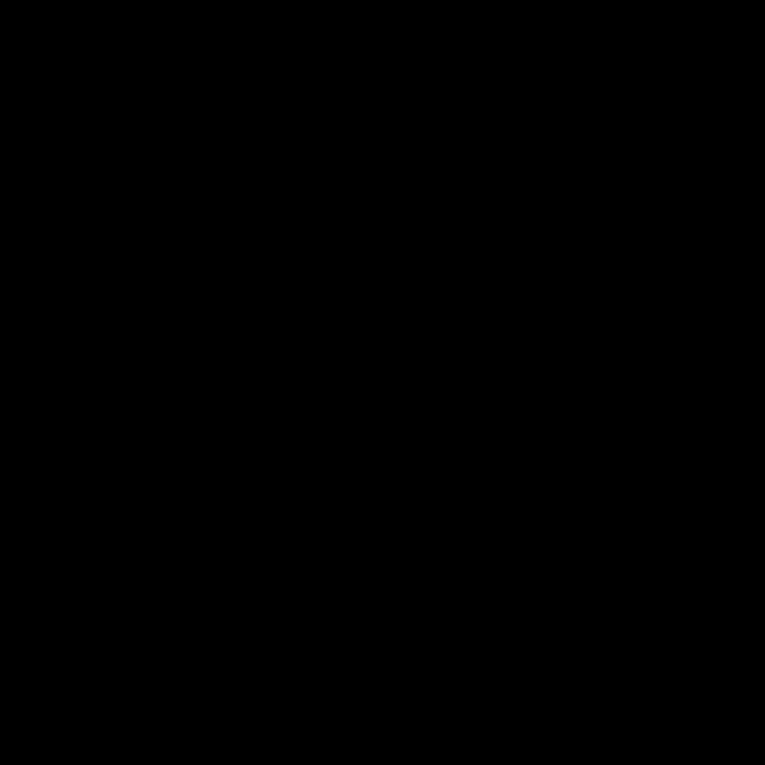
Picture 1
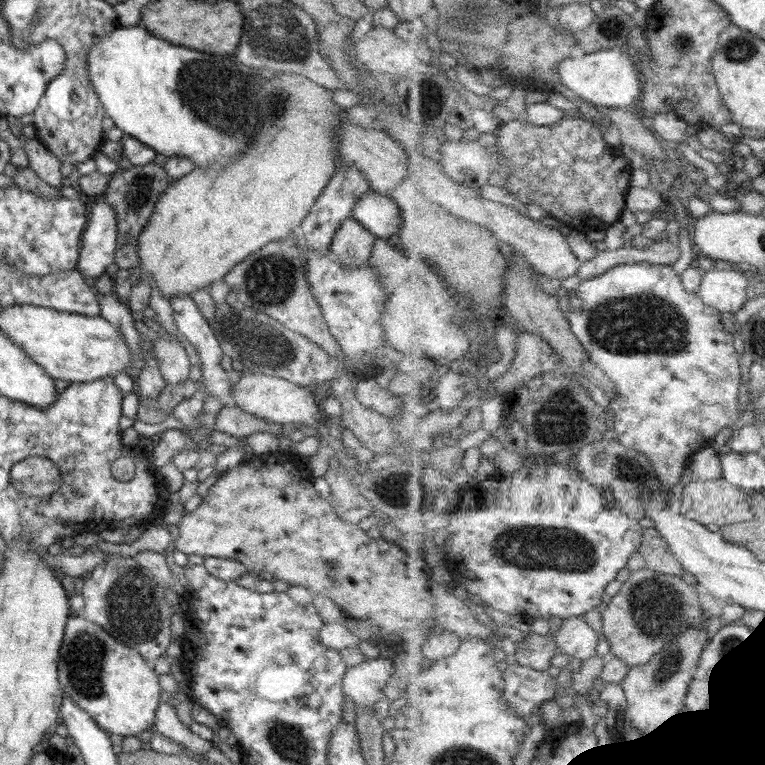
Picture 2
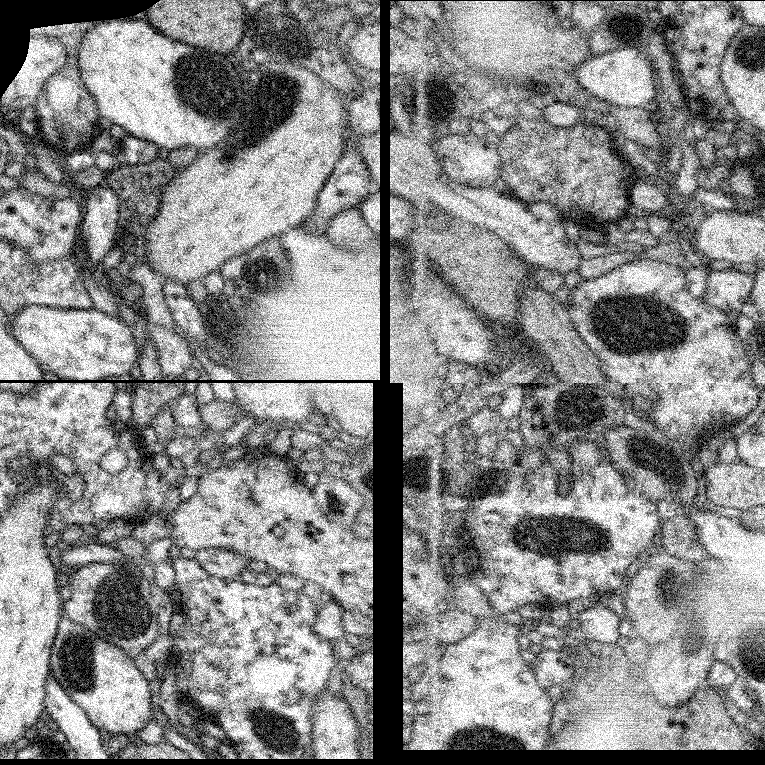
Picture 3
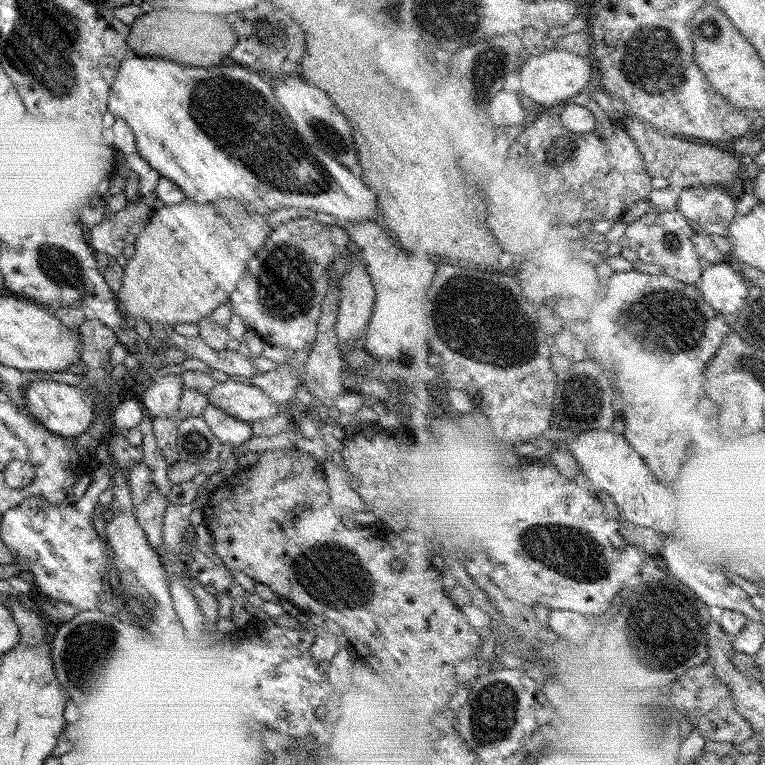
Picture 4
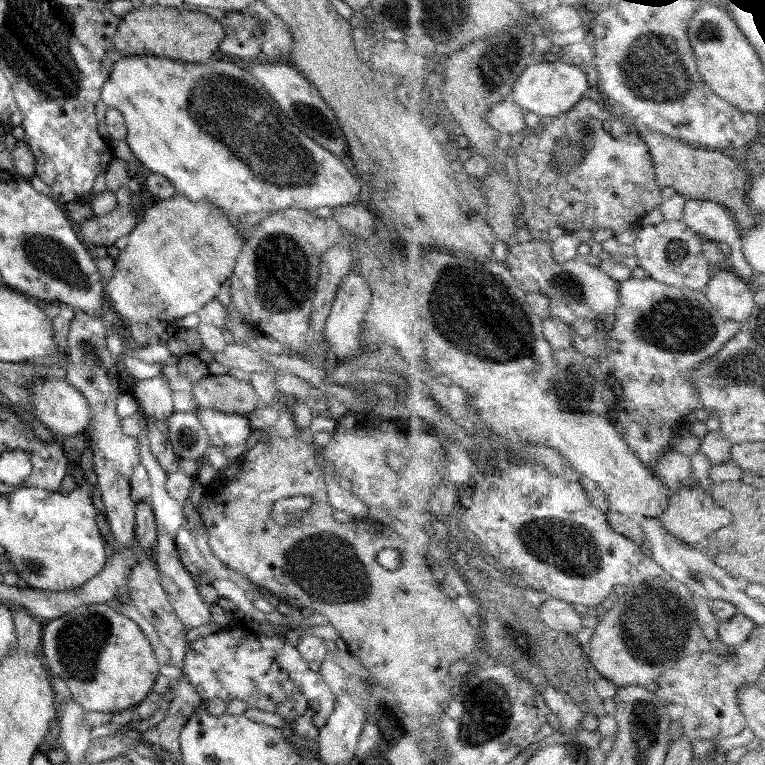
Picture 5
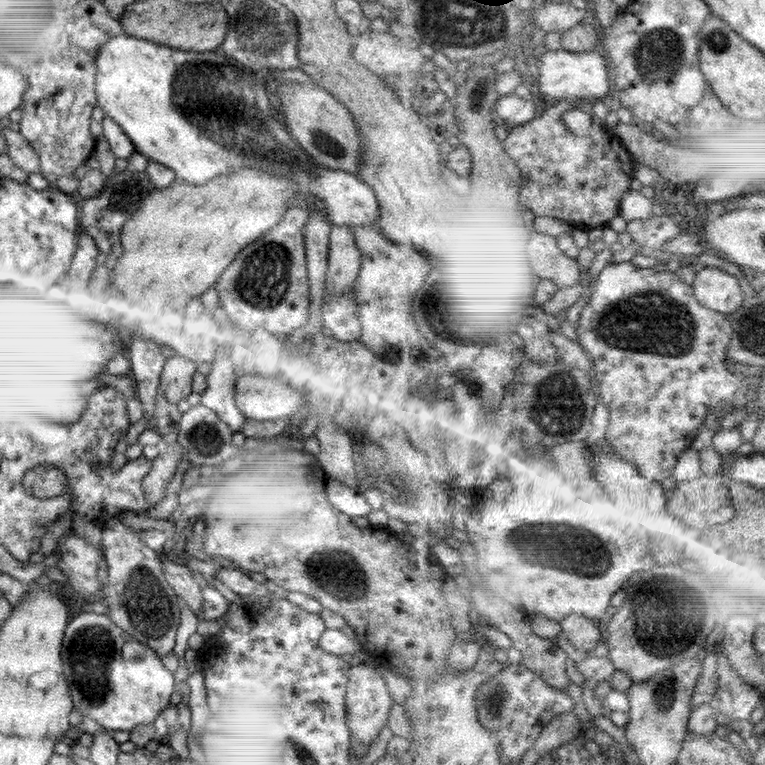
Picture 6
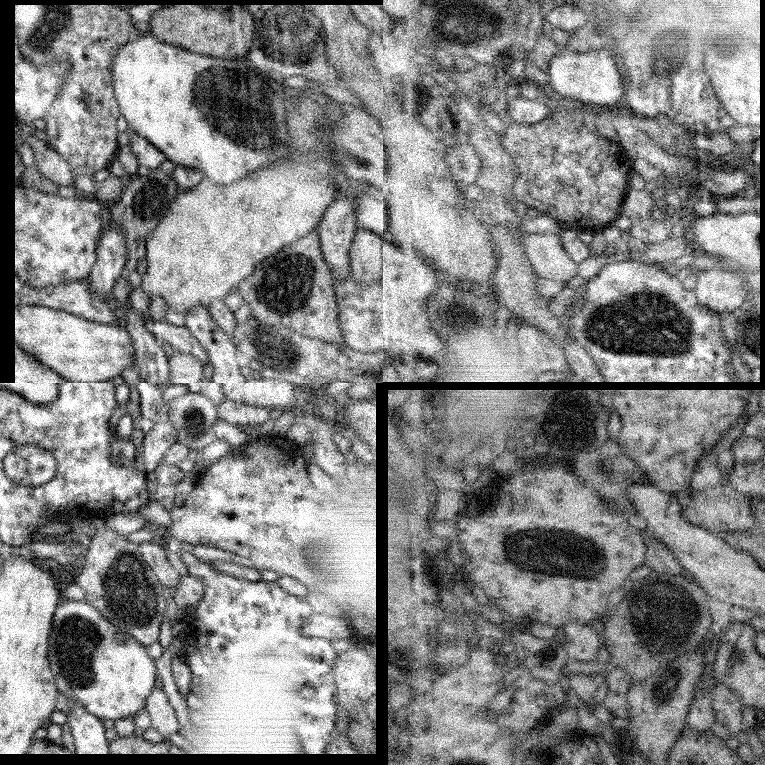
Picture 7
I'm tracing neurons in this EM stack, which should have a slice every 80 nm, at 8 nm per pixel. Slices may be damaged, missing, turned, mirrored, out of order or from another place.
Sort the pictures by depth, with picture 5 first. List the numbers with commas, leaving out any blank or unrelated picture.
5, 4, 6, 7, 2, 3

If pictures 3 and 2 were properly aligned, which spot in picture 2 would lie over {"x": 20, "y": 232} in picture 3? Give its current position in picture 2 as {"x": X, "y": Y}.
{"x": 23, "y": 235}

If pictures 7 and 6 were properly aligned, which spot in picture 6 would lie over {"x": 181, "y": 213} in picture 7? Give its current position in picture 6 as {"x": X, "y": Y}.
{"x": 158, "y": 206}

